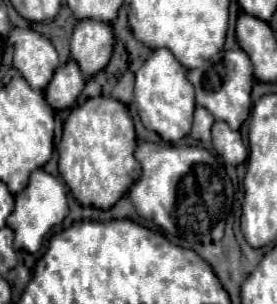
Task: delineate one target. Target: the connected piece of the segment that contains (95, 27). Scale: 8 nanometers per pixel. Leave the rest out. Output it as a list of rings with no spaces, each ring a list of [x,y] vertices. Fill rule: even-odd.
[[[79,20],[71,34],[71,58],[79,64],[85,78],[103,70],[113,52],[111,24],[97,20]]]

